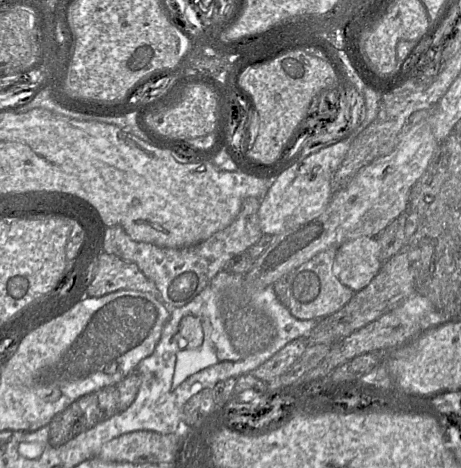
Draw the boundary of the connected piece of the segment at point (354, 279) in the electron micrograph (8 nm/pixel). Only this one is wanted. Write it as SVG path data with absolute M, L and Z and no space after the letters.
M361 236L344 242L337 249L336 276L354 292L365 288L381 266L378 237Z

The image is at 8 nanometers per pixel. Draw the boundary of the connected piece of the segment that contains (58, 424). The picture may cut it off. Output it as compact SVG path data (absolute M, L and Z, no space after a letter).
M72 403L57 414L48 426L49 442L52 446L62 446L84 432L84 416L78 403Z

